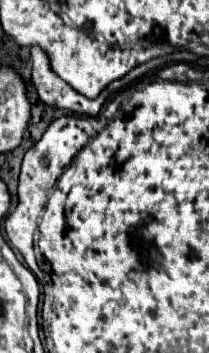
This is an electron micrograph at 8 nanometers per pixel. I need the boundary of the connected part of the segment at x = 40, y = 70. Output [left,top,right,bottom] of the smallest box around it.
[30,45,106,115]

